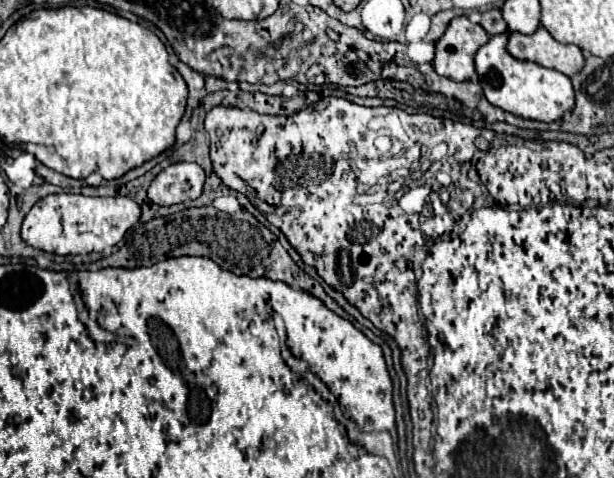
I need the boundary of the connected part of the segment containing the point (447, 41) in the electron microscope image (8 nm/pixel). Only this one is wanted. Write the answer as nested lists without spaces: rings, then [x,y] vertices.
[[[455,17],[437,41],[435,71],[451,81],[469,81],[475,75],[473,57],[487,41],[489,35],[481,25],[471,23],[467,17]]]

